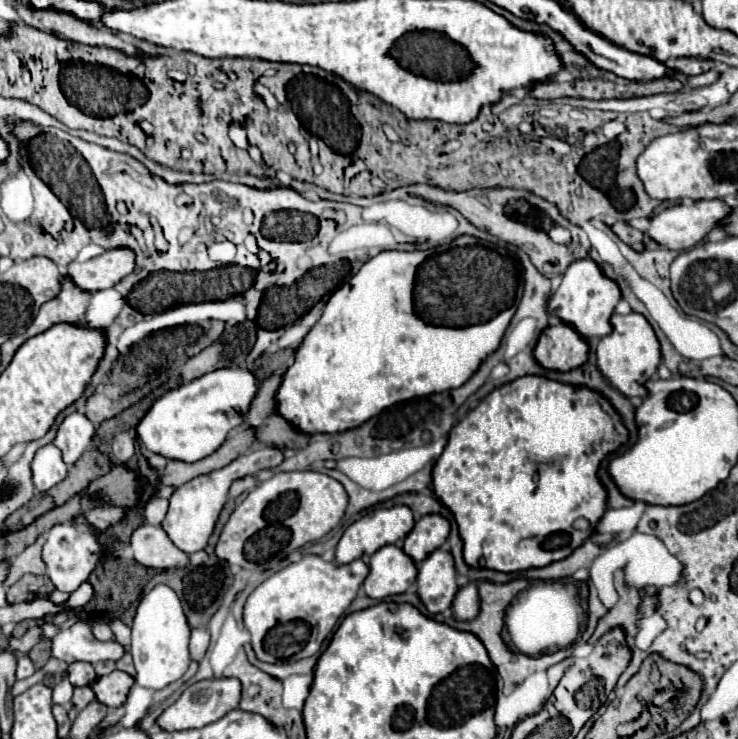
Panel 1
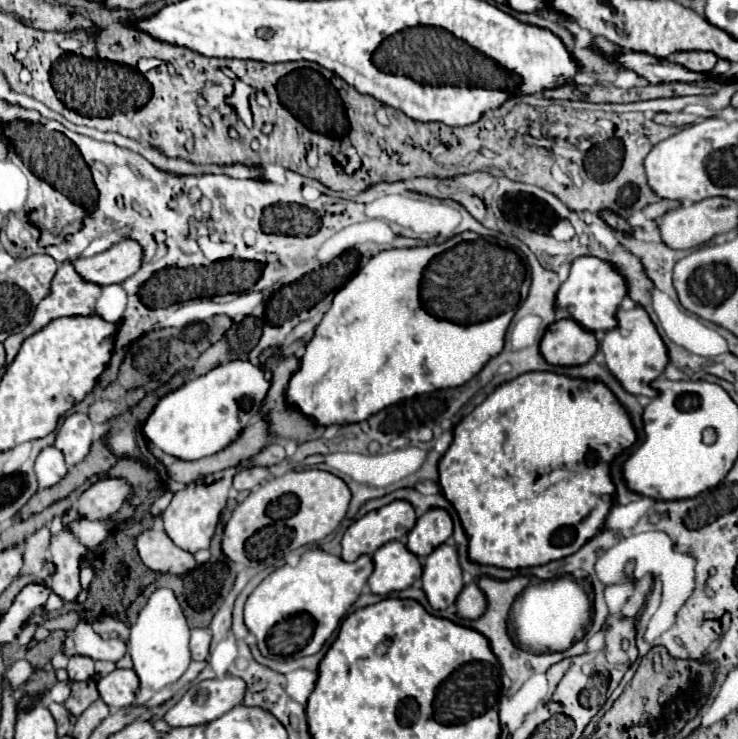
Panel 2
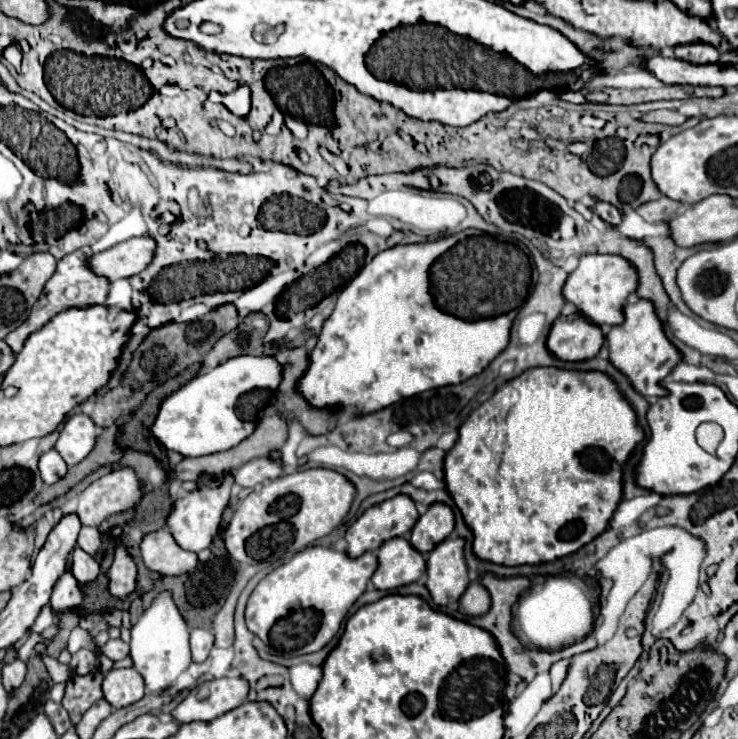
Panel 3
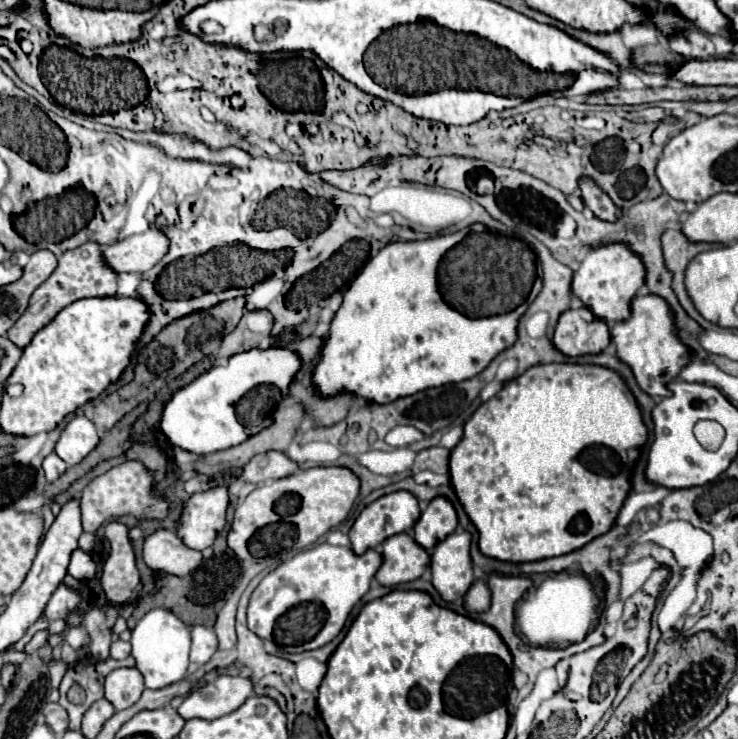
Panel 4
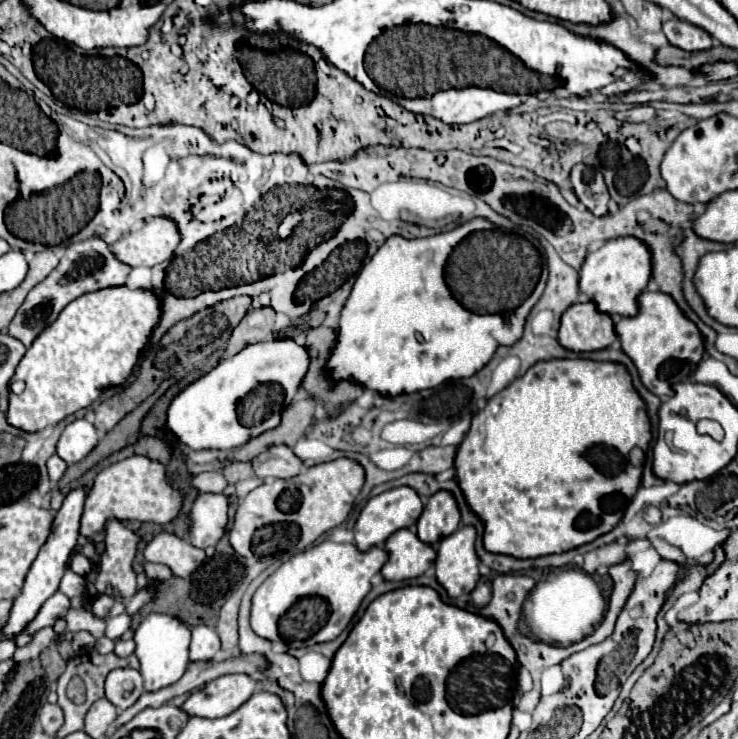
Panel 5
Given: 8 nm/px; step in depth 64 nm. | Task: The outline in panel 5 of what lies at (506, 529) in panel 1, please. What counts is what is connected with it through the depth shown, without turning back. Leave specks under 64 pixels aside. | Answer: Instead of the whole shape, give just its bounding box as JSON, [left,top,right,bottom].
[456,358,652,558]

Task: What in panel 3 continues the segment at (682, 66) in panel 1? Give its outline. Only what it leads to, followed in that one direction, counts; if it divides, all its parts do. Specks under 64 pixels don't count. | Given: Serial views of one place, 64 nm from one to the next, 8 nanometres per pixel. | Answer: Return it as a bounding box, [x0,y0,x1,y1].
[672,42,720,64]

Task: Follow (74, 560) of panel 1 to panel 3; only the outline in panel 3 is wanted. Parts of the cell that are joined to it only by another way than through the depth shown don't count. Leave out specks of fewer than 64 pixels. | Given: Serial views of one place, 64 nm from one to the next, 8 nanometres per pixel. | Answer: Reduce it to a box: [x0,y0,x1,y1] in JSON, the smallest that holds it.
[50,568,82,614]

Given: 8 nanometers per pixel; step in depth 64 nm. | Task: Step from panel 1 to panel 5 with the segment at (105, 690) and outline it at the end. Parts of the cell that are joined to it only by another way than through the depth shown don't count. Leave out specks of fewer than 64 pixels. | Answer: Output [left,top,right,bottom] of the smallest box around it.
[106,668,144,710]

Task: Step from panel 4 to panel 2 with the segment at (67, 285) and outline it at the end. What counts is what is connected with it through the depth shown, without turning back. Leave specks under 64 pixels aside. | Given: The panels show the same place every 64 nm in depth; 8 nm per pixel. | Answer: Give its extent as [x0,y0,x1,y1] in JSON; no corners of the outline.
[4,260,102,364]

